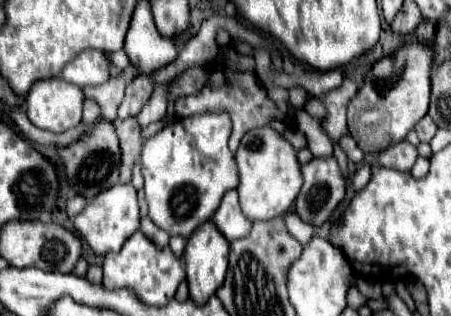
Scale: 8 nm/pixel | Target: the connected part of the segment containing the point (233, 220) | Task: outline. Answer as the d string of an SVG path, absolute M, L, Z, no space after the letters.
M228 191L224 195L218 211L212 217L212 223L218 227L220 233L224 233L224 237L228 241L236 241L238 237L246 237L246 233L250 233L250 229L252 229L252 223L246 221L244 213L240 211L236 191Z

